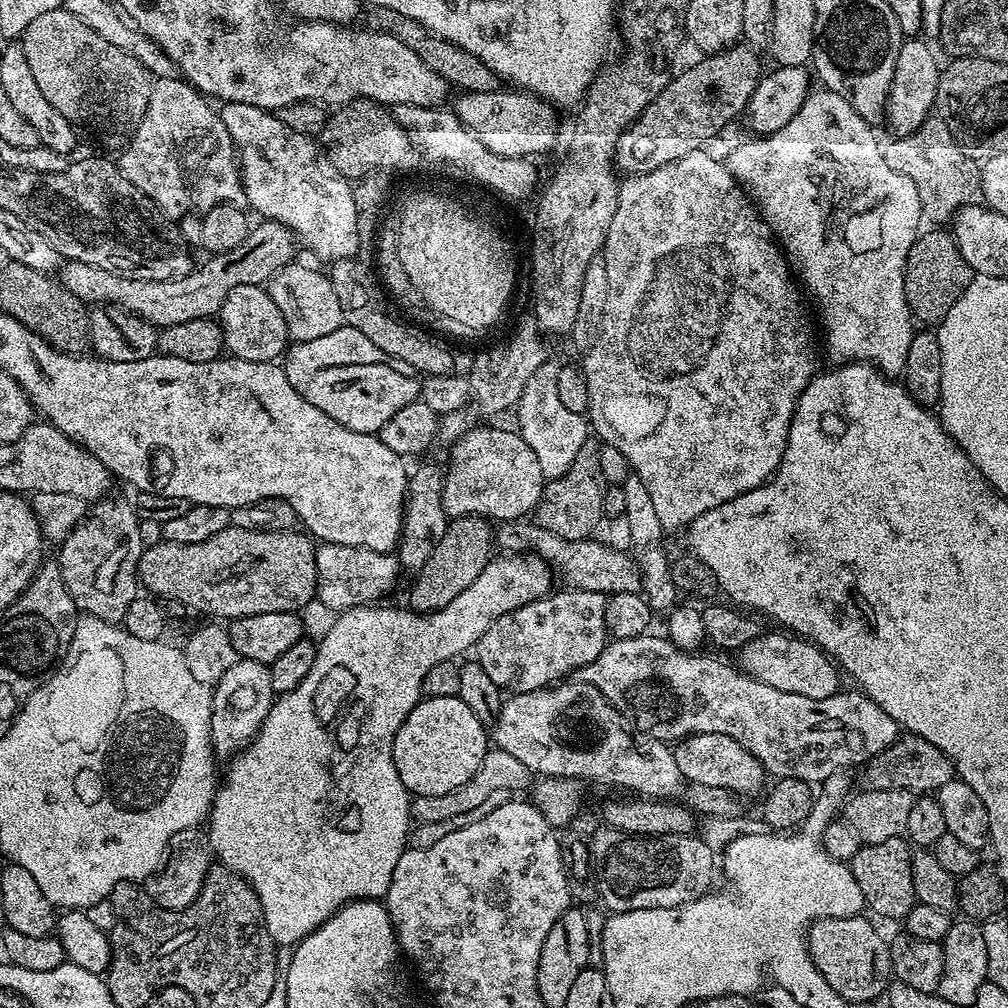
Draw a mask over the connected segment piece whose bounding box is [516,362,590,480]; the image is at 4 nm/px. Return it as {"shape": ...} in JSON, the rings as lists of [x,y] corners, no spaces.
{"shape":[[[546,362],[534,372],[516,407],[517,429],[527,445],[538,455],[539,466],[546,480],[556,479],[570,468],[579,450],[588,442],[590,424],[583,413],[567,410],[558,393],[559,367]]]}

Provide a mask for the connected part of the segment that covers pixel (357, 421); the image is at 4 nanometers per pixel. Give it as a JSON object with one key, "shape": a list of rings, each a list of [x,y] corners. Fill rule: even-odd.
{"shape":[[[347,326],[334,330],[334,334],[326,334],[310,342],[293,343],[283,357],[282,367],[290,386],[299,390],[302,398],[310,402],[310,406],[318,406],[322,414],[334,418],[334,422],[355,432],[379,433],[380,427],[394,418],[394,414],[398,414],[402,406],[413,404],[422,396],[421,377],[416,368],[410,366],[410,362],[402,362],[402,358],[394,358],[378,350],[378,346],[374,346],[374,342],[366,338],[366,334],[358,334],[358,330]]]}

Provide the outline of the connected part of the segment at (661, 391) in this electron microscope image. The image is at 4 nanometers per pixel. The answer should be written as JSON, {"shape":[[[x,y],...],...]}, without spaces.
{"shape":[[[697,150],[670,162],[666,166],[658,166],[649,172],[629,175],[620,186],[618,206],[614,210],[614,218],[610,222],[610,230],[604,239],[602,252],[616,252],[620,256],[620,264],[616,264],[616,276],[612,276],[612,292],[616,292],[616,304],[620,304],[620,312],[609,312],[607,319],[617,324],[634,344],[648,350],[648,366],[654,364],[654,378],[650,386],[656,386],[656,392],[662,402],[669,403],[664,426],[658,430],[662,434],[656,436],[656,446],[640,446],[642,454],[636,462],[634,446],[628,442],[611,442],[618,450],[626,454],[634,472],[642,478],[646,490],[650,490],[650,498],[654,498],[654,511],[658,513],[660,528],[687,529],[694,518],[706,514],[706,510],[714,510],[714,506],[731,504],[734,498],[760,487],[779,468],[784,451],[788,445],[788,435],[792,419],[801,394],[806,386],[817,375],[816,340],[812,337],[812,320],[800,301],[801,289],[797,281],[790,275],[790,265],[768,223],[760,216],[760,209],[752,203],[747,192],[737,184],[732,172],[723,159],[715,160],[705,150]]]}

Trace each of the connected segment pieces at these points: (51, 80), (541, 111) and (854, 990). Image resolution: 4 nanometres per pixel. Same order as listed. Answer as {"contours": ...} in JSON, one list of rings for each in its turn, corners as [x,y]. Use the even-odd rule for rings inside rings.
{"contours":[[[[65,7],[34,18],[24,30],[22,43],[26,62],[30,62],[30,74],[34,74],[34,82],[38,82],[38,90],[42,90],[46,102],[50,102],[50,106],[77,129],[89,128],[106,147],[123,149],[131,140],[138,122],[142,122],[146,106],[150,106],[154,77],[148,68],[126,49],[112,46],[102,34],[86,26],[86,22],[70,14]]],[[[524,90],[464,92],[456,104],[456,116],[478,136],[491,153],[502,157],[530,158],[550,151],[558,132],[557,109],[548,101]]],[[[867,915],[859,916],[823,916],[809,924],[806,931],[808,953],[822,978],[830,982],[830,990],[837,992],[845,1002],[852,1004],[868,1004],[885,995],[888,991],[892,975],[892,953],[887,939],[880,937],[880,932],[867,920]]]]}

